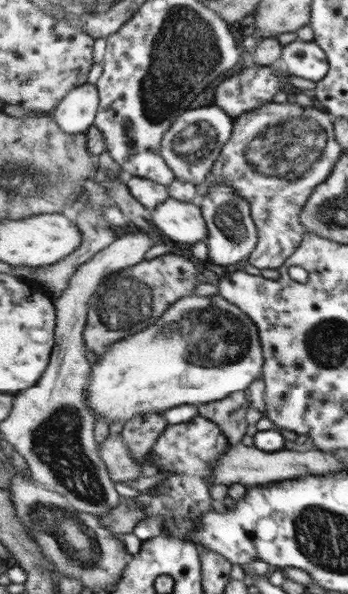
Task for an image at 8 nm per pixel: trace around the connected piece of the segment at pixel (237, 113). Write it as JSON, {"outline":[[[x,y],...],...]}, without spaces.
{"outline":[[[252,62],[251,66],[240,69],[240,73],[234,73],[228,77],[228,81],[214,87],[215,105],[223,109],[235,123],[246,112],[272,102],[272,97],[289,83],[287,78],[278,77],[270,66],[259,66]]]}

